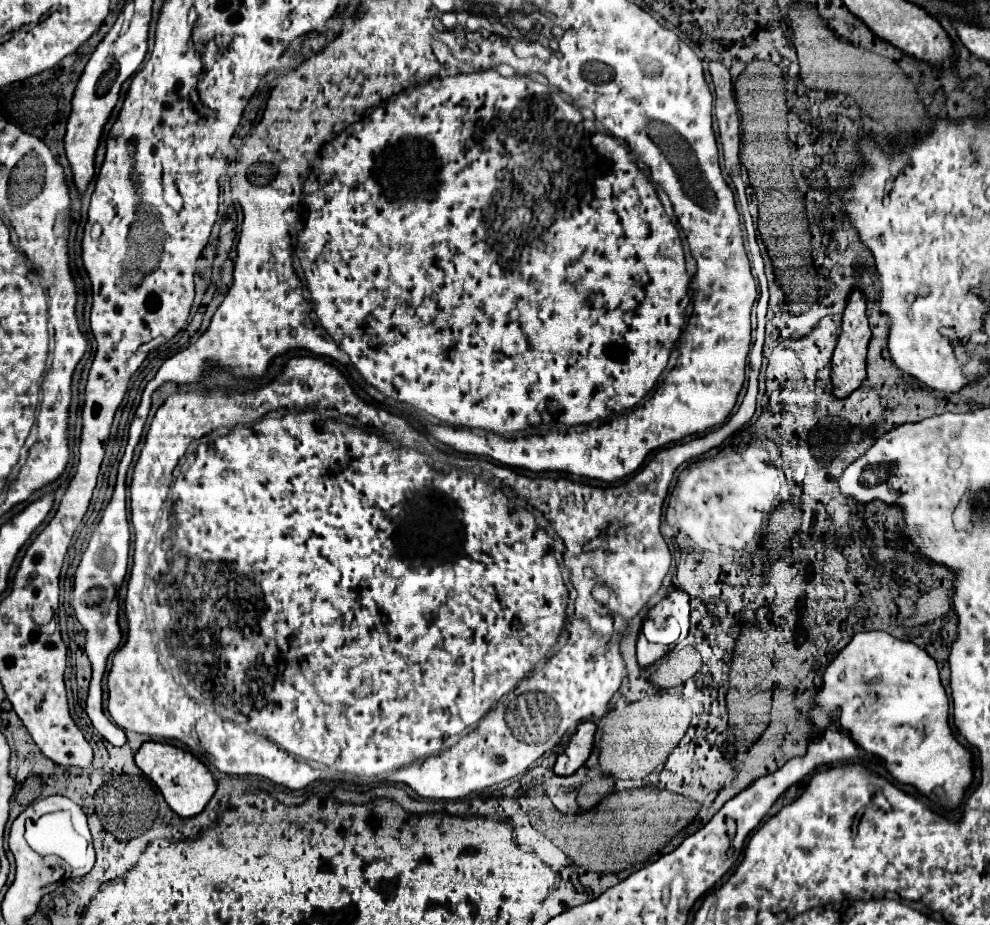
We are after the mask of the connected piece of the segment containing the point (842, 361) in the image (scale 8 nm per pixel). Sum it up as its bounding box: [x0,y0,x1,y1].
[832,293,870,397]

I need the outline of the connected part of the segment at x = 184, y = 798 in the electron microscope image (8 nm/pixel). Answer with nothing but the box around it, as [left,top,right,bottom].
[136,741,216,817]

